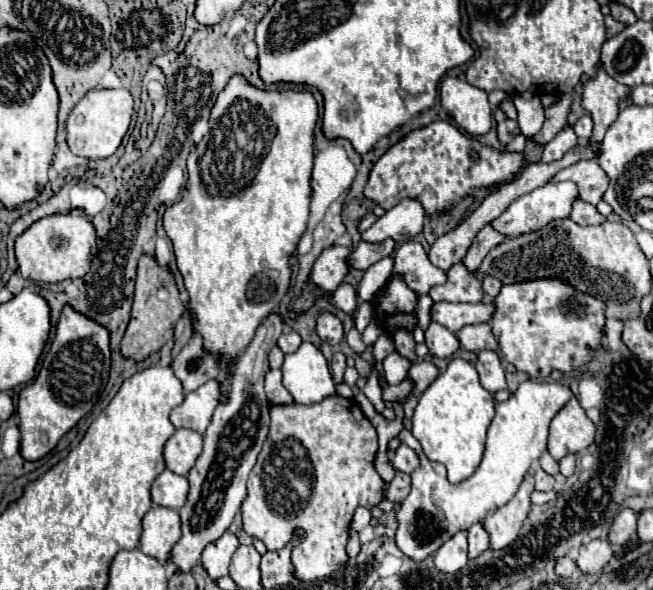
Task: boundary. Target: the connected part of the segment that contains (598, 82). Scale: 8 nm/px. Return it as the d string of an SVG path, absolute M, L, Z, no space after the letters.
M596 64L596 76L588 78L582 86L582 108L590 114L594 120L594 132L592 140L600 142L606 134L606 130L616 122L620 102L630 96L630 86L624 86L616 82L612 76L608 76L602 68L602 64Z

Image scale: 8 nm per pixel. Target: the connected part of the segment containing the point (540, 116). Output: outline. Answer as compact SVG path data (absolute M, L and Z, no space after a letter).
M518 94L514 98L514 106L518 108L518 124L526 138L532 138L540 132L544 124L544 108L540 102L540 96L536 94Z

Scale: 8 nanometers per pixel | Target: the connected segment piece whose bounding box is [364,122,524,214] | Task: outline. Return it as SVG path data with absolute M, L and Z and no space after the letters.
M432 122L410 132L374 164L364 196L386 210L390 210L390 202L396 202L396 198L416 198L424 206L426 214L436 210L444 212L476 188L490 188L508 182L522 166L522 154L492 150L476 138L462 134L450 122Z

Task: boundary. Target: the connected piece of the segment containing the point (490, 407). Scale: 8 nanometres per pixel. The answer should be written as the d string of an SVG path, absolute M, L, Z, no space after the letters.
M454 358L420 396L412 416L412 434L430 460L448 468L448 480L452 484L466 480L478 468L484 454L486 430L494 418L494 406L492 394L480 386L474 364L462 358Z

